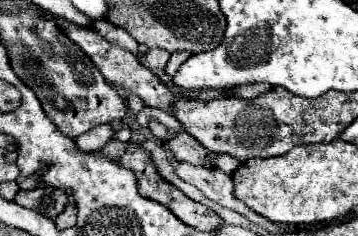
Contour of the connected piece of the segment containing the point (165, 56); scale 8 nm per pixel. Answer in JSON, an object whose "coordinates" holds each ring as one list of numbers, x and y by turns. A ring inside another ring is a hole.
{"coordinates":[[149,49,148,54,142,58,142,64,144,64,146,68,152,68,152,70,154,70,154,68,164,68,169,58,170,54,164,52,162,49]]}

